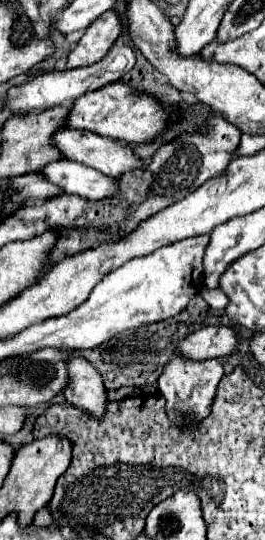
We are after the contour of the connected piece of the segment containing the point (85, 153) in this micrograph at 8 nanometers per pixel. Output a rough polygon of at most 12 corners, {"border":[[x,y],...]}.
{"border":[[59,129],[65,159],[109,177],[143,167],[127,145],[91,131]]}

